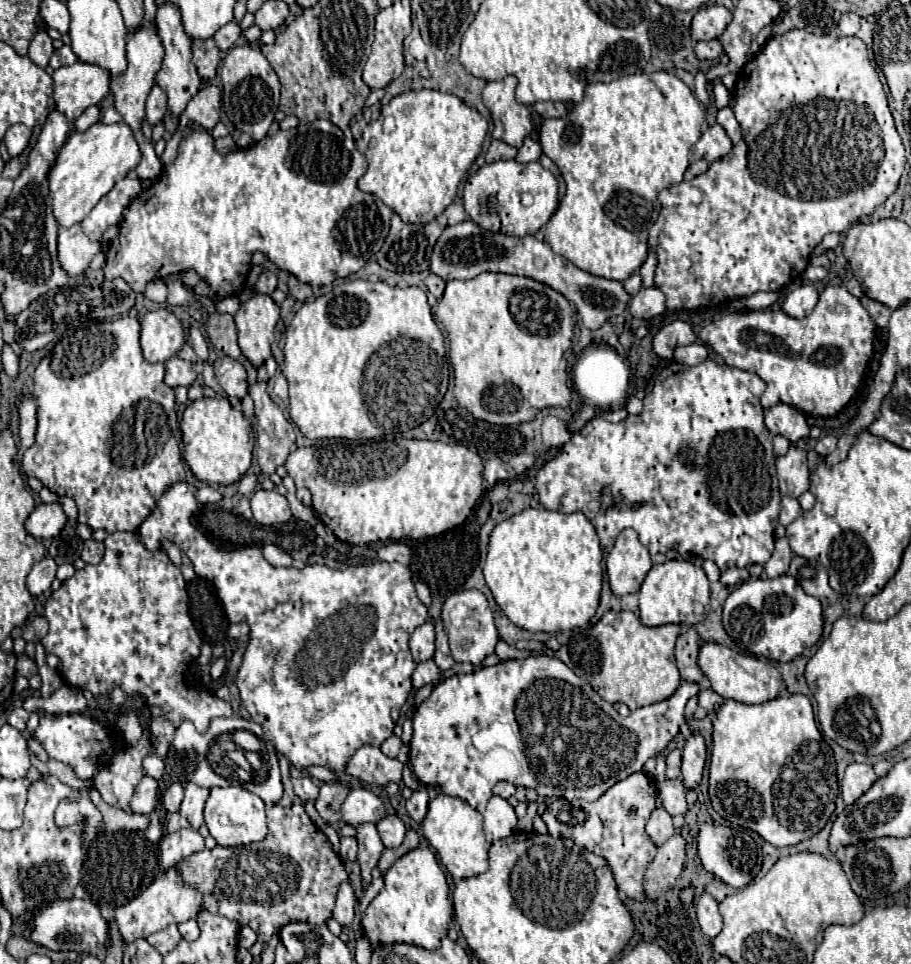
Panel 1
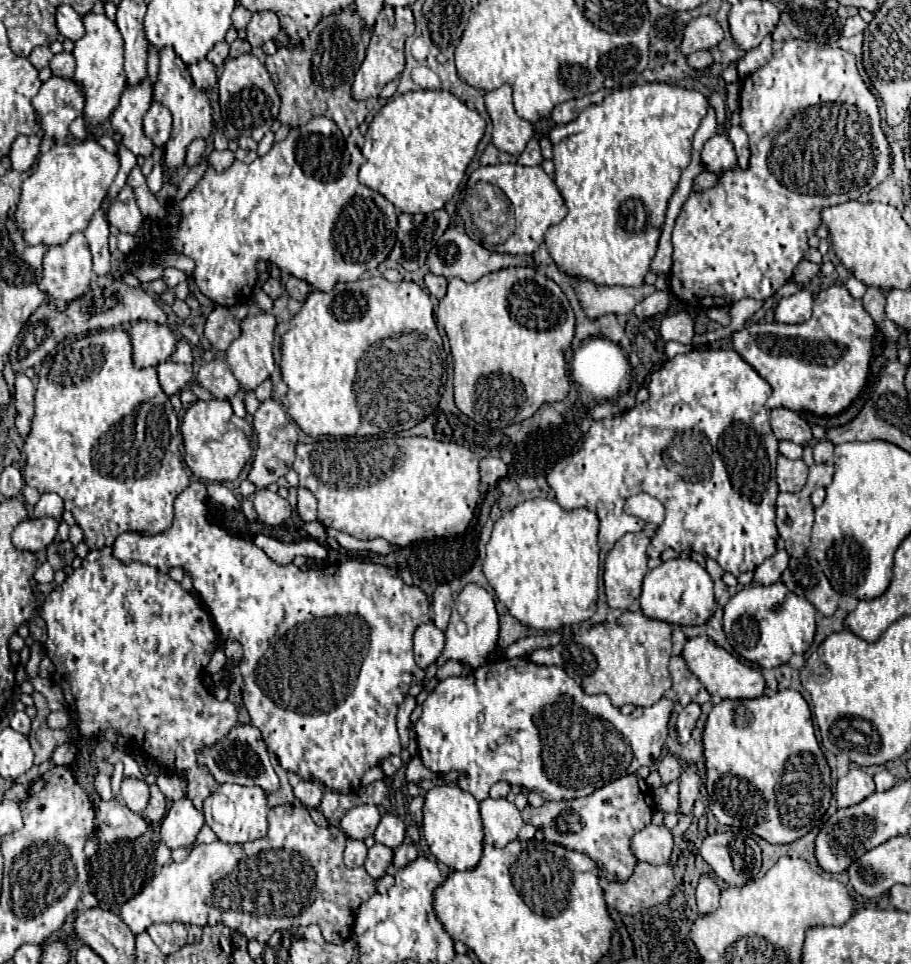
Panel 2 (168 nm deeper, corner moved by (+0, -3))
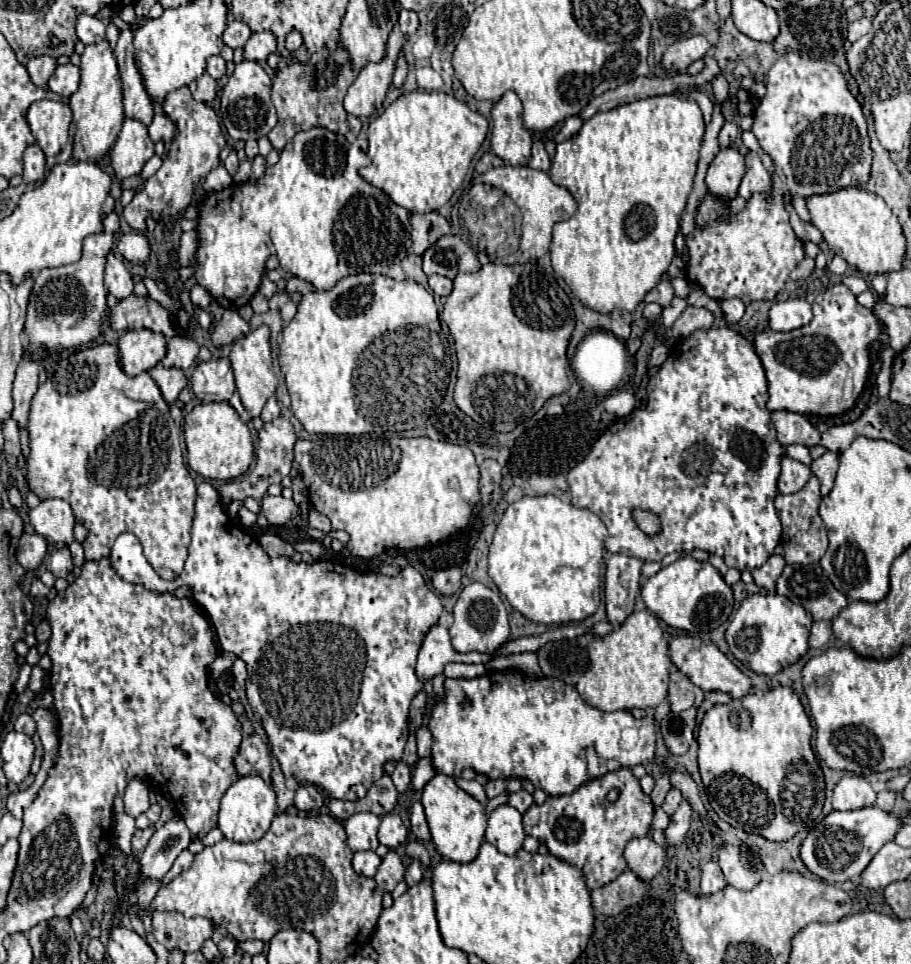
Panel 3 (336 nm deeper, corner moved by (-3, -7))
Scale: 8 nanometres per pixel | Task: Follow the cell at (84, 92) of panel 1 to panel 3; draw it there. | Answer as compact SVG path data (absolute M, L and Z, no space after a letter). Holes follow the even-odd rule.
M42 99L30 105L26 119L42 151L46 155L58 155L68 141L68 127L72 123L70 105Z

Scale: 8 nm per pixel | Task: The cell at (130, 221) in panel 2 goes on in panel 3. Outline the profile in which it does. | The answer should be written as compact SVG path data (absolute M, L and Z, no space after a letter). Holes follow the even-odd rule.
M180 87L172 93L168 93L164 97L162 107L164 107L164 113L170 119L174 119L178 133L164 157L162 167L136 189L130 205L122 213L124 221L134 231L146 229L148 215L152 215L154 219L168 219L168 217L176 217L176 213L182 213L192 203L200 205L200 201L192 199L194 187L198 183L202 183L214 167L220 165L218 155L226 147L226 141L222 137L222 129L220 129L214 109L202 101L196 101L188 87Z

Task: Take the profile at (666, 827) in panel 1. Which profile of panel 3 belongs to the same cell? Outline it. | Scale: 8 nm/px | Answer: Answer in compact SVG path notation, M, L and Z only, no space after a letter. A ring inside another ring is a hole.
M638 837L632 839L626 845L624 859L628 867L640 877L650 881L654 875L658 875L666 861L666 849L658 843L654 843L652 837Z

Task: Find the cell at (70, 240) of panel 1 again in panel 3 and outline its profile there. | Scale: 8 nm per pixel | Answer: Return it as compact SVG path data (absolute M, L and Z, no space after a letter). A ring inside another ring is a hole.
M112 233L90 235L82 243L82 257L76 263L46 267L34 277L34 289L30 295L30 307L26 315L26 335L28 347L32 355L38 355L44 347L54 353L58 349L80 347L100 335L100 325L106 315L106 289L102 283L106 255L112 249L115 236Z

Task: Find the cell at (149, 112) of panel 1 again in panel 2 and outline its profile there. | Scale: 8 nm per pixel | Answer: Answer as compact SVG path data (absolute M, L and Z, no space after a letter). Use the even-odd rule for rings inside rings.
M153 101L147 115L143 117L143 131L145 135L157 145L163 147L171 133L171 113L165 105Z

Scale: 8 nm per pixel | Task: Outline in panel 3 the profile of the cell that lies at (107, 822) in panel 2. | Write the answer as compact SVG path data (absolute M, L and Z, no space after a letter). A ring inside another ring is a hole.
M148 827L148 829L144 829L144 831L136 829L136 833L134 833L134 837L132 837L132 851L134 851L134 853L144 851L144 847L148 845L148 841L150 841L152 835L154 835L154 827Z

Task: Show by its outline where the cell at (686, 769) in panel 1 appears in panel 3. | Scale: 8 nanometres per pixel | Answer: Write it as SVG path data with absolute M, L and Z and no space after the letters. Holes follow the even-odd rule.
M682 799L678 811L670 817L670 825L666 829L666 839L670 845L680 845L686 839L692 821L692 807L686 799Z

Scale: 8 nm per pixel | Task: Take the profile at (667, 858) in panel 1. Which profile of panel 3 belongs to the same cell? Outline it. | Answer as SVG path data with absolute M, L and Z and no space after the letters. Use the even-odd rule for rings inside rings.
M624 871L606 887L598 887L592 891L592 905L598 915L612 917L638 905L648 891L650 885L642 881L634 871Z

